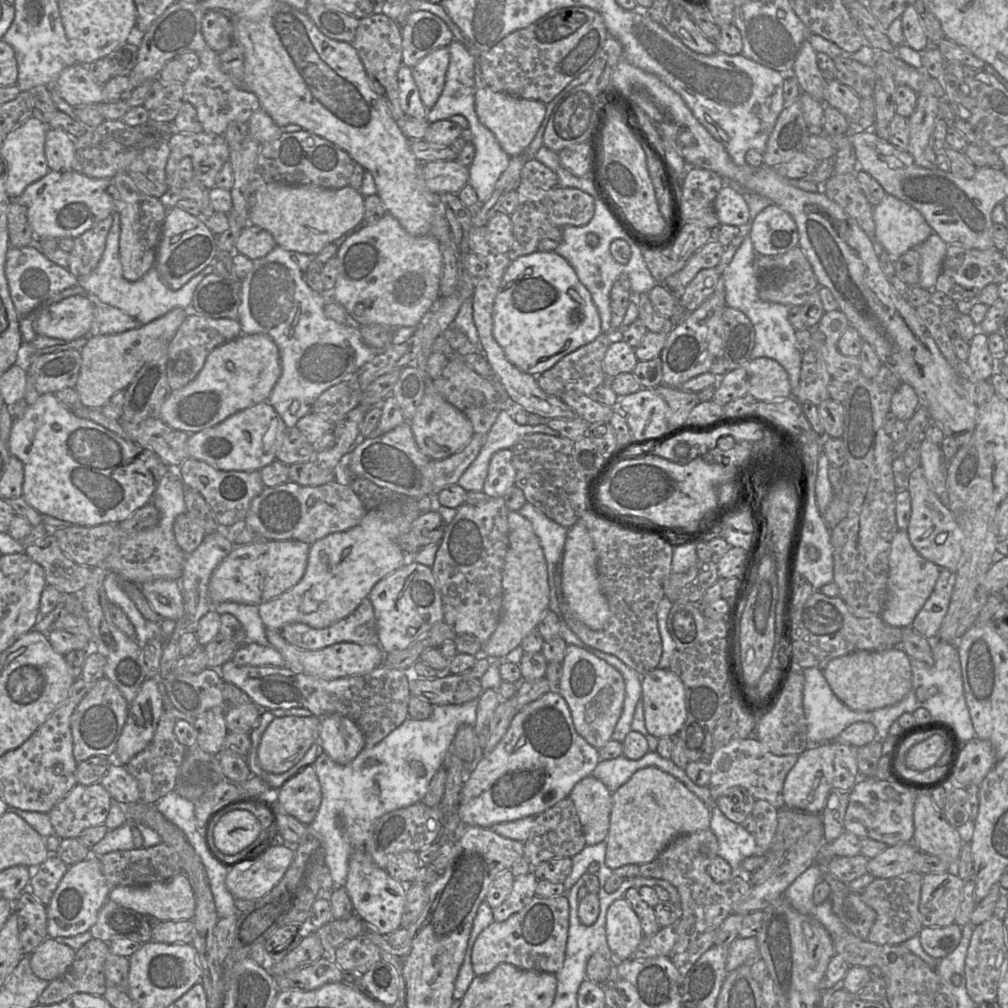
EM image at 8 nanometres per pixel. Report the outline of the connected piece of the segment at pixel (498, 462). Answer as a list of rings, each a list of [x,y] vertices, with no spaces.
[[[511,448],[498,450],[490,459],[482,492],[488,498],[503,497],[506,491],[514,486],[515,477]]]

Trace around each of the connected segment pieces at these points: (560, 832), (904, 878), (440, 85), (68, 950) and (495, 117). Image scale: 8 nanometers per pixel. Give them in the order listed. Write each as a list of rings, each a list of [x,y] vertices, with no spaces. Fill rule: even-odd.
[[[566,797],[536,816],[534,827],[531,829],[528,839],[524,842],[524,857],[534,868],[551,859],[572,858],[585,846],[583,827],[575,805],[570,797]]]
[[[908,872],[894,878],[874,878],[860,893],[862,901],[877,914],[868,940],[878,945],[898,945],[919,935],[924,927],[920,920],[919,902],[923,875]]]
[[[441,47],[422,58],[412,68],[412,76],[427,110],[433,108],[444,89],[449,61],[448,47]]]
[[[48,937],[31,953],[31,968],[37,977],[51,982],[66,973],[75,954],[71,947]]]
[[[478,59],[475,63],[475,84],[475,109],[480,122],[495,135],[502,149],[510,157],[523,155],[544,120],[546,104],[493,90],[483,80]]]

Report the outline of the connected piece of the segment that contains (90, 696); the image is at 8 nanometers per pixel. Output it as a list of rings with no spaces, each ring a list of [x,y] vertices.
[[[105,676],[97,680],[71,716],[73,755],[77,763],[98,755],[113,757],[128,712],[129,703],[117,686]]]

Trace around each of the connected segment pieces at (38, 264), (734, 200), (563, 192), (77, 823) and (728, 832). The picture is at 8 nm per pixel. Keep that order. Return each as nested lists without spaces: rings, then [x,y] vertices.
[[[10,246],[8,251],[7,251],[7,254],[6,254],[5,274],[6,274],[6,278],[7,278],[7,282],[8,282],[8,287],[9,287],[11,299],[12,299],[12,302],[14,304],[14,307],[16,309],[16,312],[19,316],[19,324],[20,324],[20,317],[28,315],[33,310],[37,309],[48,298],[52,297],[53,295],[55,295],[59,292],[62,292],[65,289],[73,287],[74,285],[78,285],[77,277],[73,276],[70,273],[70,271],[68,270],[68,268],[63,268],[63,267],[51,262],[50,260],[48,260],[48,258],[43,253],[38,251],[33,246],[26,246],[26,247],[21,247],[21,248],[16,248],[16,247]]]
[[[725,184],[714,200],[714,210],[720,223],[745,226],[750,213],[744,197],[731,185]]]
[[[520,181],[516,188],[518,202],[511,214],[513,243],[507,253],[510,260],[538,251],[538,245],[551,228],[565,226],[584,226],[594,216],[594,199],[591,195],[577,188],[554,187],[543,190],[533,186],[529,181]]]
[[[77,783],[48,816],[59,838],[78,838],[86,828],[104,824],[112,801],[101,783]]]
[[[717,806],[712,808],[710,830],[718,840],[718,855],[729,863],[733,871],[740,870],[745,858],[756,855],[754,835],[725,817]]]

